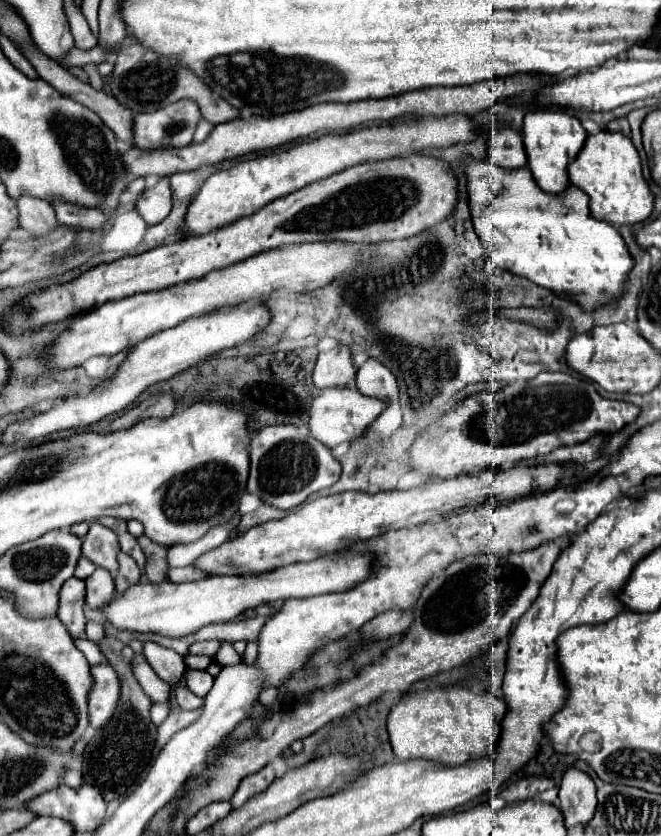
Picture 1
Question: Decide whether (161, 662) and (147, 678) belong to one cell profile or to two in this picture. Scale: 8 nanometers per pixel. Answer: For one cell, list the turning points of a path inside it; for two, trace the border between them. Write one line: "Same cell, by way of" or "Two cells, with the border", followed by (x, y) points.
Two cells, with the border (143, 654), (156, 672), (156, 675), (170, 685), (171, 688)

